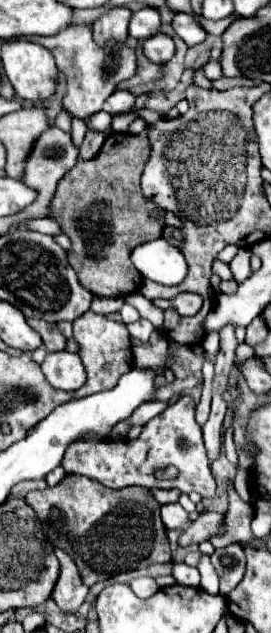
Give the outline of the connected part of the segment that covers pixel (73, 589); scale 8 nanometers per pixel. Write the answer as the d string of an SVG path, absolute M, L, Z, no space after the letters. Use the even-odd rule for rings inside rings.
M55 550L55 556L59 558L61 572L59 572L59 580L57 580L51 596L61 610L77 612L79 606L83 604L89 588L81 582L77 566L75 566L73 558L69 558L69 554L65 554L65 550Z

